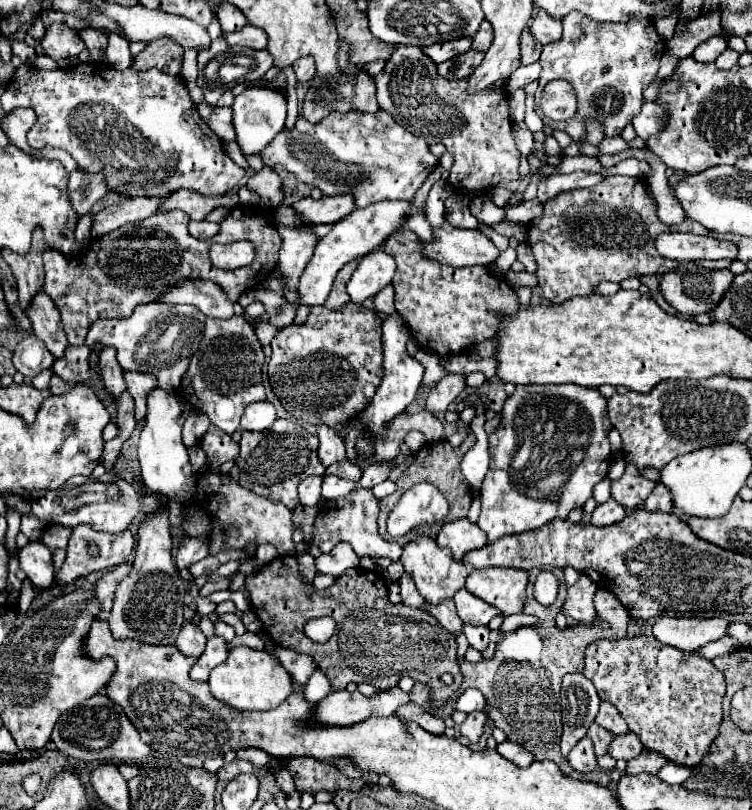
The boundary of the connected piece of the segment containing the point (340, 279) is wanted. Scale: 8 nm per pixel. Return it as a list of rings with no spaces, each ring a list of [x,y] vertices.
[[[350,262],[350,264],[346,264],[346,266],[338,272],[338,276],[336,276],[336,280],[334,280],[334,288],[332,288],[332,292],[330,292],[330,296],[328,296],[326,304],[324,304],[328,310],[340,310],[340,308],[344,308],[344,306],[350,302],[348,292],[346,292],[346,284],[348,284],[352,272],[356,270],[356,264],[358,264],[358,262]]]

